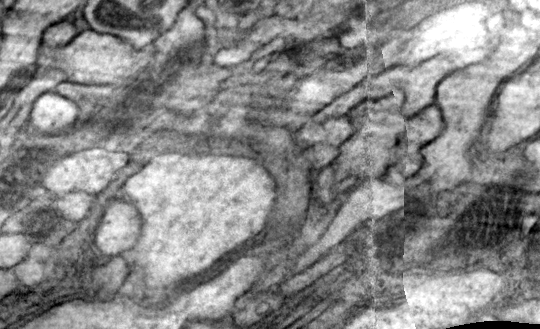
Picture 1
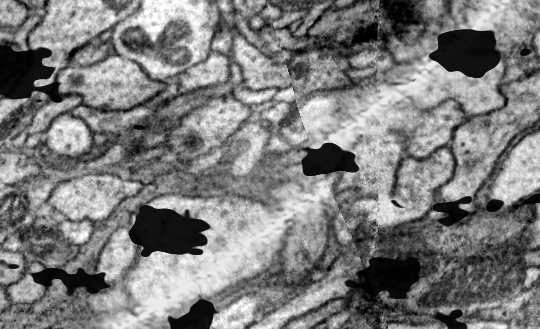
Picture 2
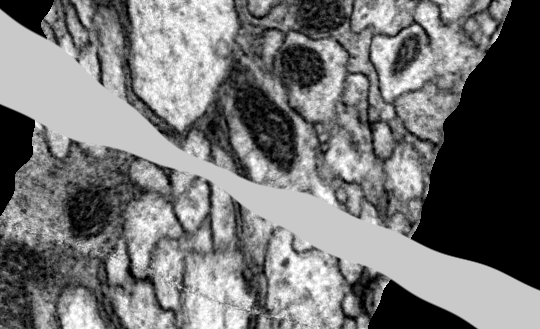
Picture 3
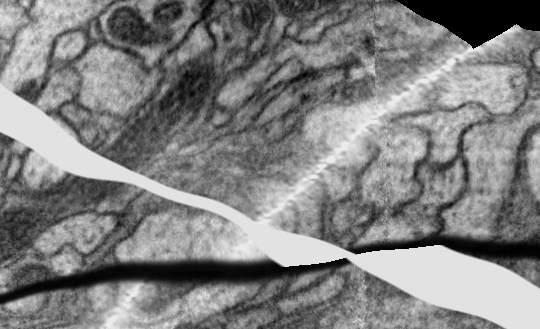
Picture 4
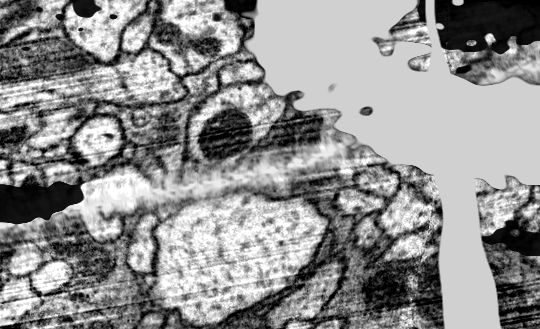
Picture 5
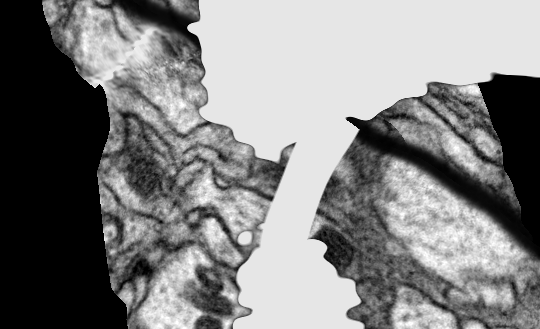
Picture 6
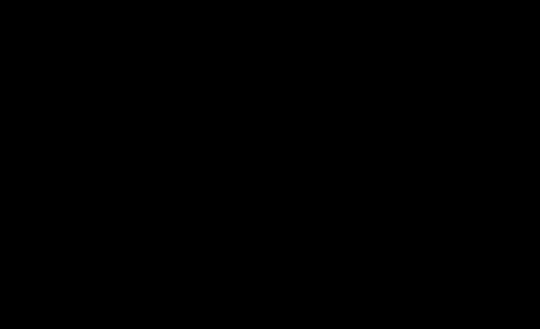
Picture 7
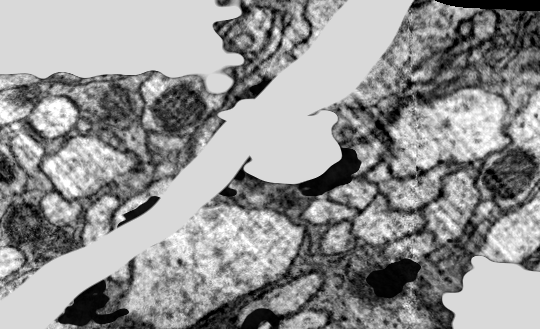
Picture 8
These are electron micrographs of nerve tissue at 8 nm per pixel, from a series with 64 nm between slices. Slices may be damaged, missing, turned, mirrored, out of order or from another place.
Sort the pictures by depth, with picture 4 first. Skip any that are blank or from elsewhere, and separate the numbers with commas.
4, 1, 2, 6, 5, 8, 3

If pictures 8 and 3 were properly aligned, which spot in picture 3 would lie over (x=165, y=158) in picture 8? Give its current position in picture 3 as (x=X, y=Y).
(x=256, y=41)

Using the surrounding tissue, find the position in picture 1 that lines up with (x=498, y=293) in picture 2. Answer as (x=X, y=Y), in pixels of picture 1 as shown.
(x=497, y=244)

